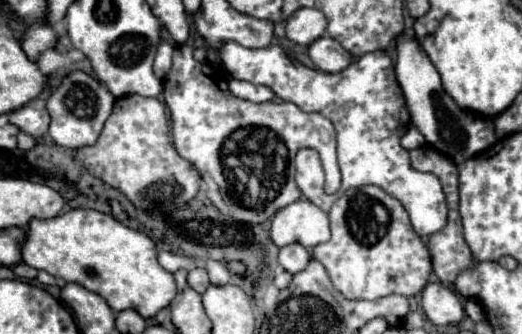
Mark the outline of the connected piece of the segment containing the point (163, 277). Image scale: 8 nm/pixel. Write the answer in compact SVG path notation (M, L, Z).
M74 208L50 220L30 220L22 260L36 270L100 294L116 312L130 308L150 318L176 296L174 276L160 268L154 242L146 234L126 228L110 214L98 210Z

